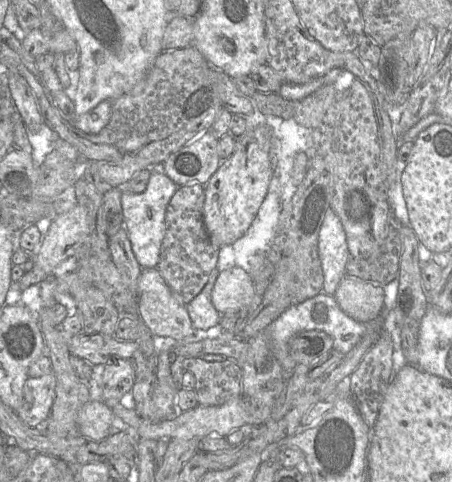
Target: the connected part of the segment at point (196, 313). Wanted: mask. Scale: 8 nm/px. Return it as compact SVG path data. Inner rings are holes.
M216 271L210 274L202 291L186 305L194 329L208 330L219 324L222 315L211 302L212 290L219 273L219 271Z

